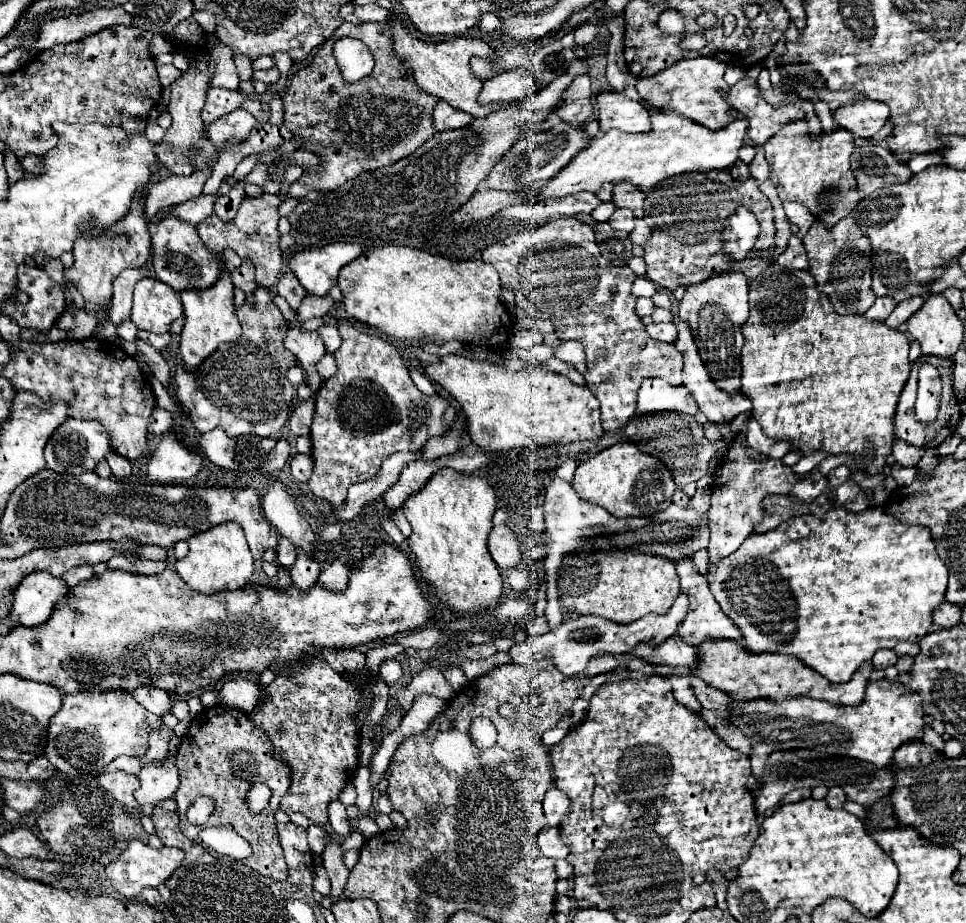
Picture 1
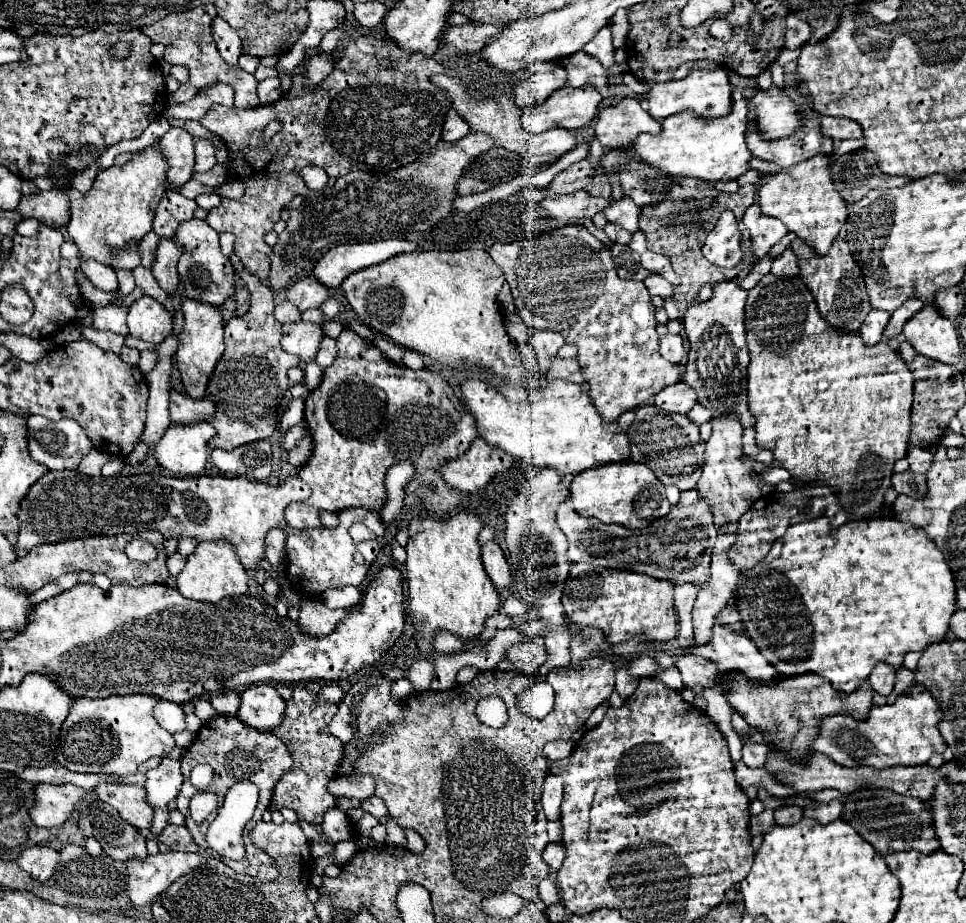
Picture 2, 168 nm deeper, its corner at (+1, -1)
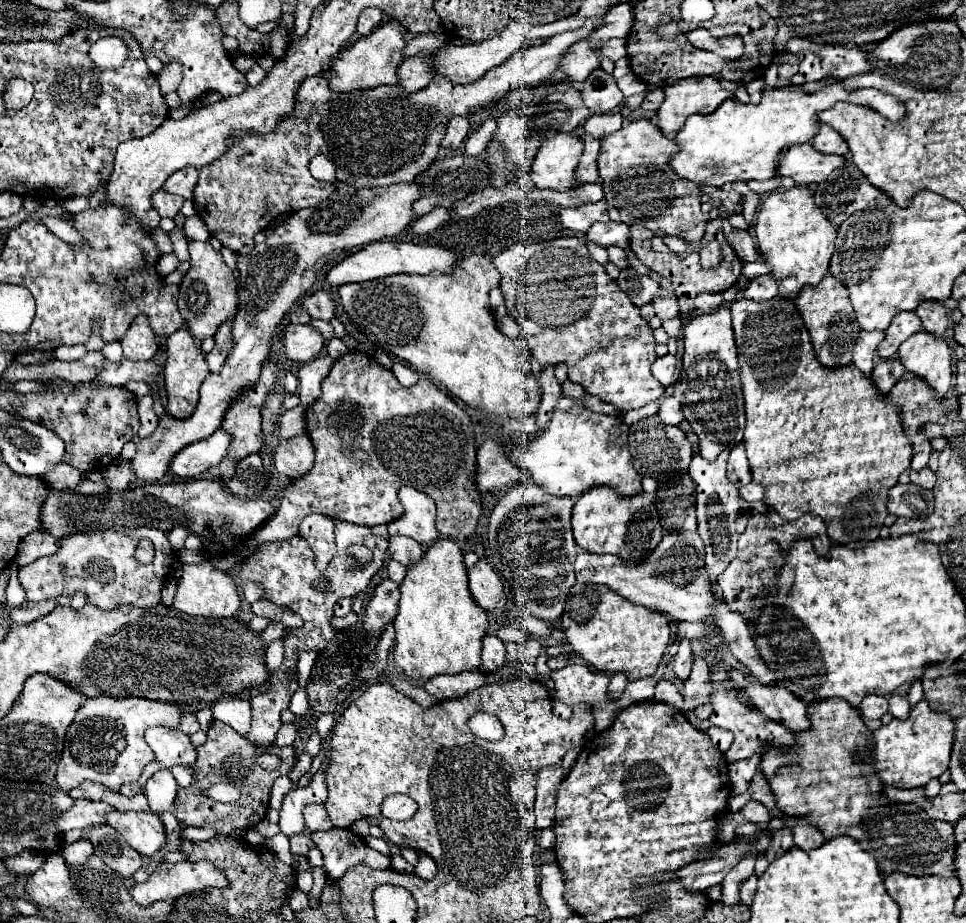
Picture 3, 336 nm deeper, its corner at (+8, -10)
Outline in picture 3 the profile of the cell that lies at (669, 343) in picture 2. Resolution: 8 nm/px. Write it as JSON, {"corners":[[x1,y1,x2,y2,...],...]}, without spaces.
{"corners":[[667,354,667,356,655,360,655,364,653,364,653,376,667,388,675,380,675,368,677,368,677,358]]}

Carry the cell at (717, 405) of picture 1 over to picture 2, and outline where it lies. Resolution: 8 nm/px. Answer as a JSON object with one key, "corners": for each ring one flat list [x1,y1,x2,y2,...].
{"corners":[[728,413,726,417,714,417,712,421,712,437,706,441,706,457,702,465,702,477,698,479,696,489,702,497,710,501,714,509,714,523,716,525,734,525,746,509,752,507,756,499,762,497,762,491,750,479,752,467,740,461,742,455,742,425,736,413]]}

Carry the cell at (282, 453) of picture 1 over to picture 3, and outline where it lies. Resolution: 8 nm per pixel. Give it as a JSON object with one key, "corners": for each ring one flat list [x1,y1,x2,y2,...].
{"corners":[[295,406,281,416,281,438,305,434,305,406]]}

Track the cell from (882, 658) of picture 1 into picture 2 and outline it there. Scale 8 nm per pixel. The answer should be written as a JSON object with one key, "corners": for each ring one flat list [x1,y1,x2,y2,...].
{"corners":[[882,661,874,667,874,671,870,673,870,685,874,691,878,691,880,695,890,695,892,687,894,687,894,667,884,665]]}

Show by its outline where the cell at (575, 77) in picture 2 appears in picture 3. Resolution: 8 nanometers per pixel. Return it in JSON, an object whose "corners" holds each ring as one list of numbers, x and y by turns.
{"corners":[[595,70,583,84,581,96,585,100,585,106,593,114,603,114,613,110,615,106,625,104,623,92,617,88,617,82,611,74,603,70]]}

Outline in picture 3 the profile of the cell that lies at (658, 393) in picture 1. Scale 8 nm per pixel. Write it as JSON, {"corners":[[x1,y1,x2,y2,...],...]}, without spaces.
{"corners":[[667,396,663,402,661,402,661,408,659,408,659,414,661,422,667,422,667,424,673,424,677,426,681,420,683,420,683,410,681,410,681,404,677,398,673,396]]}

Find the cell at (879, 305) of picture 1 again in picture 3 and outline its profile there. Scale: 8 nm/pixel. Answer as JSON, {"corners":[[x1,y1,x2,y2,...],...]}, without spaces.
{"corners":[[861,332,855,348,853,348,853,364,861,374,871,374,873,370,873,356,879,342,885,338,883,332]]}

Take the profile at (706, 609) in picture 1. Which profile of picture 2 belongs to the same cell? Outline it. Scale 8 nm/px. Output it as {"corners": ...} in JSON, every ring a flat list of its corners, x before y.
{"corners":[[714,621,712,639,708,643,698,645,692,641,686,651,716,663,716,667,724,673,744,671,752,681,774,681,774,677,780,677,746,633,732,631,728,625,720,625,718,621]]}

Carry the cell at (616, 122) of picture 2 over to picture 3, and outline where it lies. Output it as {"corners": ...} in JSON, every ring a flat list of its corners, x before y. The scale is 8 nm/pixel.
{"corners":[[653,120,627,122,621,130,601,138,599,176,609,206,621,212,621,220,629,226,639,224,649,230,675,236,701,250,701,238,709,222,709,214,701,212,703,188,695,182,679,178,669,162,679,152,675,140,663,136]]}

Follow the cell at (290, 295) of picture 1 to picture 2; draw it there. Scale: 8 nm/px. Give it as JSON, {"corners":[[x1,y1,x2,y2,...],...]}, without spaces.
{"corners":[[314,277,296,279,286,291,286,299,292,305,296,305,300,311,320,307,326,297,328,297,328,289,322,283,314,281]]}

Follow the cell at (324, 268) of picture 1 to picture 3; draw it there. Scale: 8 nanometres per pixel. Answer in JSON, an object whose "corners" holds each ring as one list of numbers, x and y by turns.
{"corners":[[383,240,383,242,373,242,373,244,365,246,363,250,347,256,343,262,333,266,327,274,327,282,341,286,341,284,349,284,349,282,365,282,365,280,375,280,375,278,393,276,393,274,429,274,429,272,451,274,455,270,455,266,457,266,457,258,447,248]]}

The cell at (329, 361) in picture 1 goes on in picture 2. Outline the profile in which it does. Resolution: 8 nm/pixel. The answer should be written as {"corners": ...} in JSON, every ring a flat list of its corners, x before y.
{"corners":[[312,361,306,365,304,371,306,371,306,387,310,391,314,391,322,381,322,369,318,369,318,365,314,365,314,361]]}

